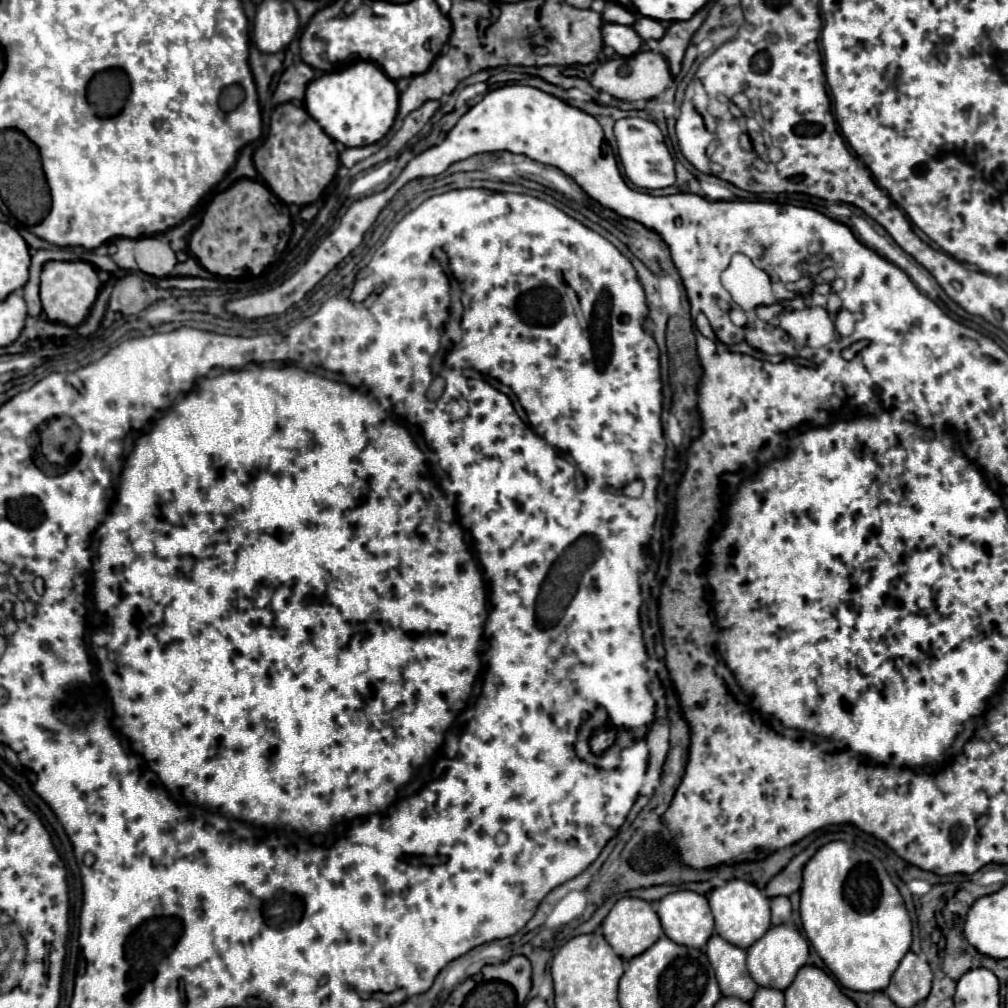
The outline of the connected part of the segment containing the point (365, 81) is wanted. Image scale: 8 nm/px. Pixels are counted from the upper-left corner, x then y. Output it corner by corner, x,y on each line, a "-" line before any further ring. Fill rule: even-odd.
360,60
344,70
328,72
310,82
306,88
304,106
336,142
342,142
344,146
368,146
384,138
394,124
398,110
398,88
374,62

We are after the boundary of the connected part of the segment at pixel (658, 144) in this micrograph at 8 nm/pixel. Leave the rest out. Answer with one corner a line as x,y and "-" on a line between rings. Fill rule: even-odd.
622,118
614,124
614,136
618,142
618,154
620,154
624,172
634,186
646,188
646,190
656,190
656,188
666,188
666,186
674,184
674,180
676,180
674,160
664,144
664,136
662,136
660,128
652,120

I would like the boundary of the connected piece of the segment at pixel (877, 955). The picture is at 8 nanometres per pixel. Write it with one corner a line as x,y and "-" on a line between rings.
842,840
828,842
816,850
816,854
806,862
802,870
802,888
800,888
800,916
802,926
812,942
818,956
834,972
844,988
858,992
884,990
898,968
898,962
910,950
912,942
912,920
904,906
904,900
898,888
892,884
884,864
872,852
848,844

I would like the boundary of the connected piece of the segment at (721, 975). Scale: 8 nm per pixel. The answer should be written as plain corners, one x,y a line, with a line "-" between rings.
712,934
706,944
706,956
714,966
722,994
734,994
750,1002
758,984
746,970
746,950
726,942
718,934

